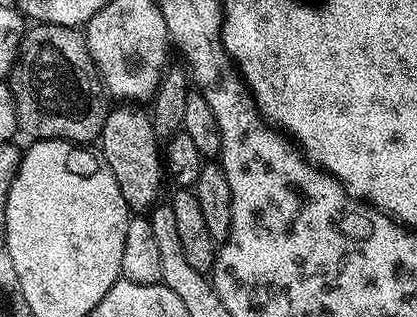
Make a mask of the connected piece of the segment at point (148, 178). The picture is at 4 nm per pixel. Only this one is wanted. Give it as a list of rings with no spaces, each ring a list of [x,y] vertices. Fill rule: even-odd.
[[[121,103],[118,106],[118,109],[117,106],[110,108],[103,123],[99,155],[107,167],[111,167],[111,175],[115,175],[115,183],[119,183],[119,191],[123,191],[123,199],[130,210],[148,211],[158,200],[157,192],[163,182],[163,149],[157,132],[153,130],[153,118],[146,110],[144,113],[141,107],[133,103]]]

